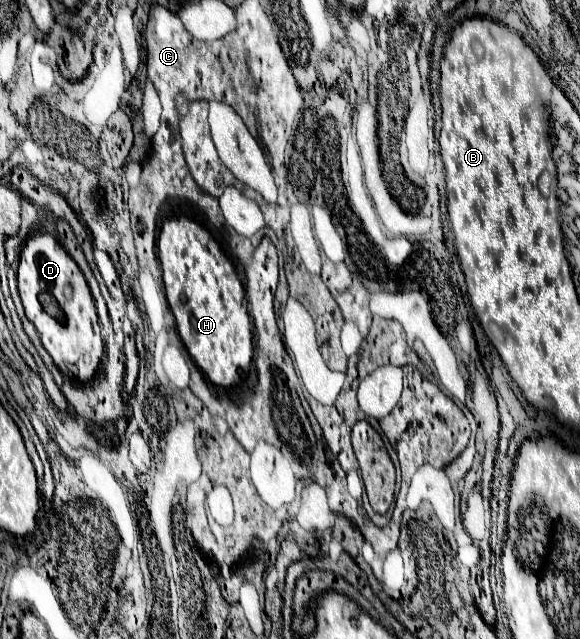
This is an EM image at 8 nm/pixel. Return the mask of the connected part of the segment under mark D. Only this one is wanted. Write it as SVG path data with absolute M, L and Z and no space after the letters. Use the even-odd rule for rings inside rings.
M35 233L31 239L27 239L21 257L19 257L19 271L17 271L17 283L19 283L19 295L25 307L25 315L35 325L39 339L47 353L51 355L53 363L59 367L63 375L67 375L73 381L89 381L95 373L95 369L101 363L103 357L103 341L99 335L99 321L95 303L91 297L91 291L83 279L83 273L79 271L77 263L63 251L63 247L49 235L49 233ZM39 293L51 293L61 309L65 311L65 325L57 323L53 317L49 317L41 303L35 303Z

